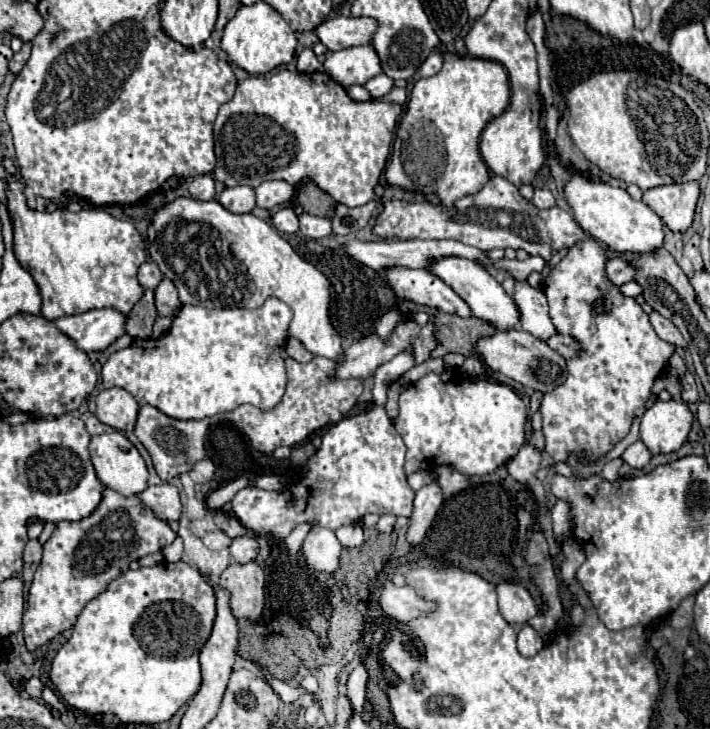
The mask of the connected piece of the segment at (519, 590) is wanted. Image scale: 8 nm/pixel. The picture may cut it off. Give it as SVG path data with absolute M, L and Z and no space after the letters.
M502 580L496 586L498 592L498 608L506 622L510 624L526 624L532 616L536 616L538 608L530 596L530 592L516 580Z

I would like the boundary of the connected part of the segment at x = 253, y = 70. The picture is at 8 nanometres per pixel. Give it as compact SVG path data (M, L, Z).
M266 2L252 6L240 6L236 16L226 24L222 34L222 50L228 54L232 64L246 70L248 74L266 74L278 66L288 64L298 48L294 30L284 18Z

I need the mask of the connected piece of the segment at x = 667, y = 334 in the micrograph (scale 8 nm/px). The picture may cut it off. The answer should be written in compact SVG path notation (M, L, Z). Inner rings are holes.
M652 312L652 314L650 314L650 322L652 322L656 334L658 334L662 340L666 340L666 342L670 342L670 344L674 344L674 346L680 346L680 348L684 348L684 350L688 350L686 340L682 338L682 334L678 332L678 328L676 328L668 318L660 316L658 312Z

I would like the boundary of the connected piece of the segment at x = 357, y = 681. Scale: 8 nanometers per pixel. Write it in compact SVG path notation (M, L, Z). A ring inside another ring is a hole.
M364 656L360 659L360 664L349 675L346 689L351 706L355 712L362 712L366 701L366 684L368 673L364 666Z

